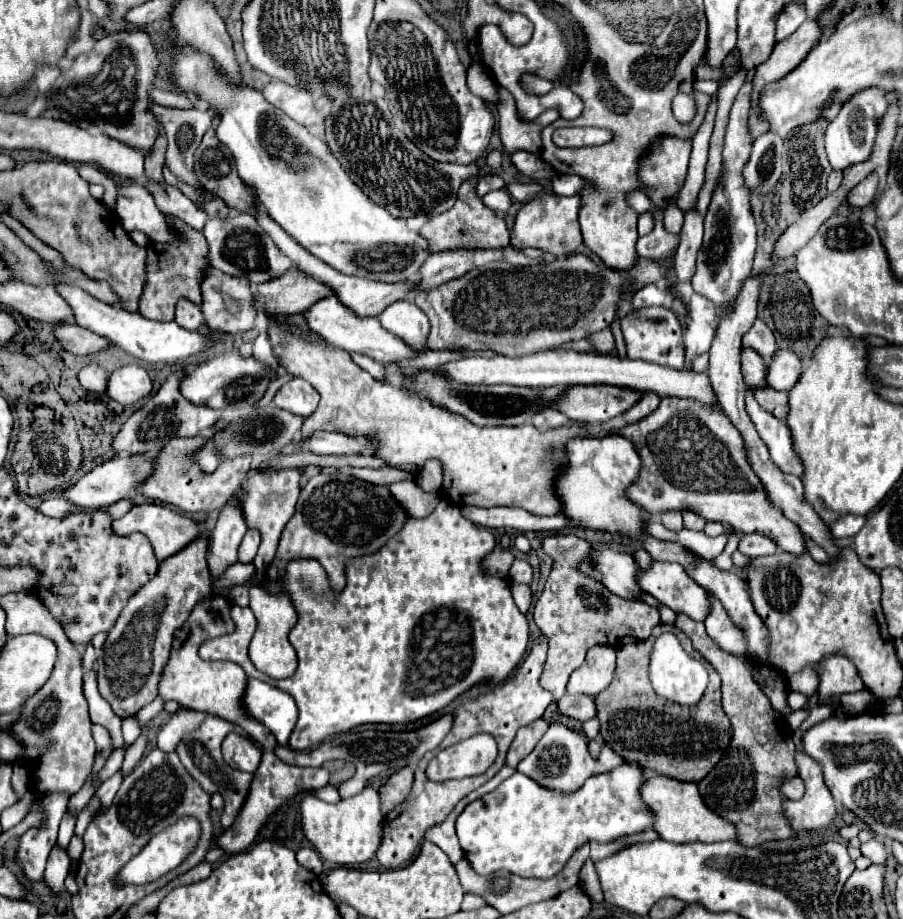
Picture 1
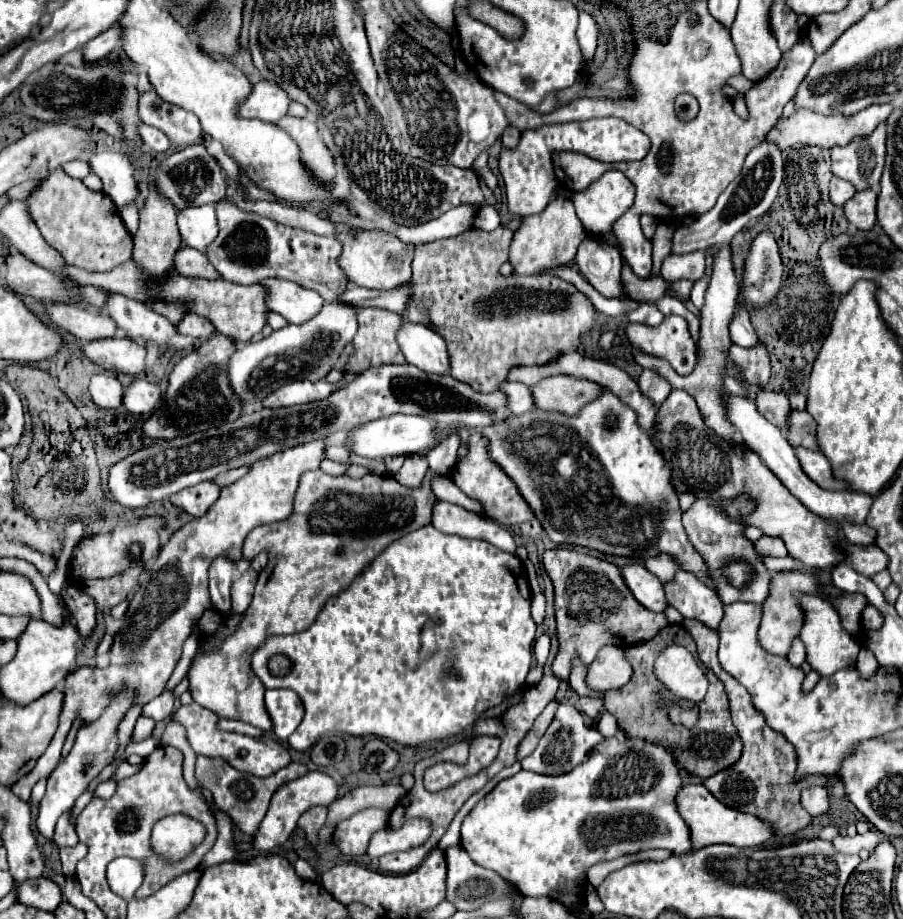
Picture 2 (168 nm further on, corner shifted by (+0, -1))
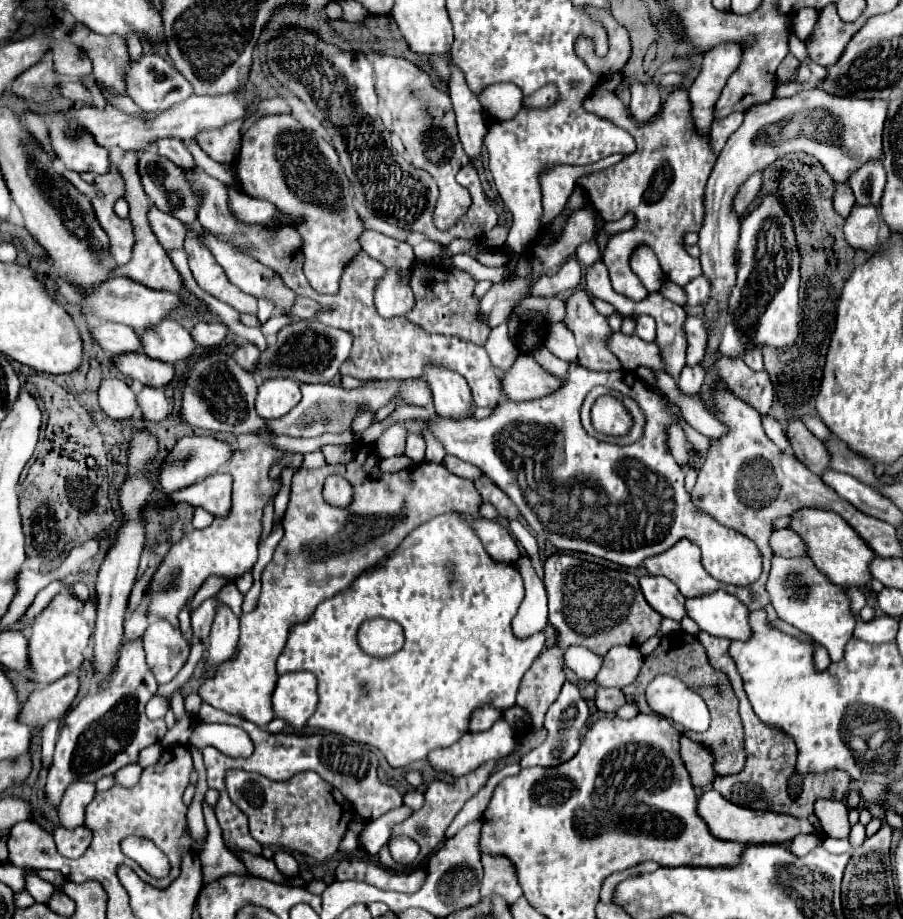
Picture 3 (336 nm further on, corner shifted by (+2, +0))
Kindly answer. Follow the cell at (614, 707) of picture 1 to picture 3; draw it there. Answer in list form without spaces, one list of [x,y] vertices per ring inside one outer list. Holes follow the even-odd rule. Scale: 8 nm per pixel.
[[[682,630],[668,634],[660,640],[658,648],[644,658],[642,670],[638,674],[638,678],[634,680],[634,684],[622,688],[626,700],[634,706],[638,706],[640,714],[650,714],[650,708],[644,700],[644,690],[650,684],[650,680],[658,674],[672,674],[676,678],[680,678],[684,684],[688,684],[688,688],[692,688],[694,692],[700,692],[702,700],[708,704],[708,710],[712,710],[712,720],[710,720],[710,728],[702,734],[690,734],[690,738],[694,742],[700,742],[704,748],[712,750],[714,756],[714,772],[716,774],[738,774],[744,764],[742,764],[742,748],[744,748],[744,738],[742,738],[742,724],[740,724],[740,716],[738,716],[738,698],[732,692],[732,686],[728,682],[728,678],[714,670],[706,658],[706,652],[702,648],[702,644],[696,640],[696,636],[686,634]]]

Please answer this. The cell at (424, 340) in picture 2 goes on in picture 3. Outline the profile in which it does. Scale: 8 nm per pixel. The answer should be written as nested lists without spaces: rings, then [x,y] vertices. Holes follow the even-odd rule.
[[[432,362],[432,364],[426,364],[422,378],[432,388],[434,406],[438,414],[452,416],[452,418],[470,416],[470,408],[474,406],[474,400],[464,376],[460,376],[458,372],[452,372],[442,364]]]

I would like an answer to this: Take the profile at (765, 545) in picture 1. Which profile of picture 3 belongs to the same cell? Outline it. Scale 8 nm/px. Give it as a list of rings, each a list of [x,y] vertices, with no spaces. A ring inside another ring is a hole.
[[[788,528],[772,532],[770,548],[772,548],[774,554],[784,556],[784,558],[796,558],[796,556],[806,554],[806,546],[804,546],[802,538],[798,534],[794,534],[792,530],[788,530]]]

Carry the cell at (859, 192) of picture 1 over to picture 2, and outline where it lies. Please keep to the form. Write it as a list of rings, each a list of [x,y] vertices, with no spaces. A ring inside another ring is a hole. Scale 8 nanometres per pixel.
[[[872,189],[856,193],[844,205],[846,219],[858,231],[868,231],[876,225],[876,193]]]

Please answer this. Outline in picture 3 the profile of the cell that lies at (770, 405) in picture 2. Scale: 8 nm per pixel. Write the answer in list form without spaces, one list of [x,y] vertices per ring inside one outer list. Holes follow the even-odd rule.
[[[798,418],[786,420],[786,436],[788,436],[794,456],[806,468],[810,468],[812,472],[820,476],[822,468],[830,466],[826,460],[826,448],[822,448],[822,442]]]

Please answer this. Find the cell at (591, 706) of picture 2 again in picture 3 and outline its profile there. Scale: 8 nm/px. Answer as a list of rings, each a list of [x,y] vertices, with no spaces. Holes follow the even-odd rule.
[[[598,688],[594,704],[600,712],[612,714],[616,708],[626,704],[626,698],[622,696],[622,690],[618,690],[618,688]]]

